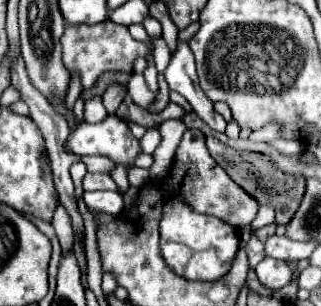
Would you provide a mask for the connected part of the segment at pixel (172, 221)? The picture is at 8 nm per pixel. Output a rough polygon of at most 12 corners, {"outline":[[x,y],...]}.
{"outline":[[168,201],[160,249],[194,281],[222,279],[240,235],[228,223]]}

